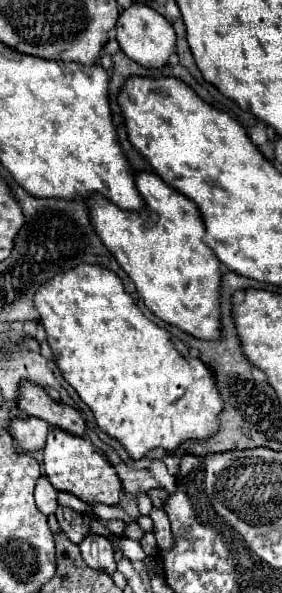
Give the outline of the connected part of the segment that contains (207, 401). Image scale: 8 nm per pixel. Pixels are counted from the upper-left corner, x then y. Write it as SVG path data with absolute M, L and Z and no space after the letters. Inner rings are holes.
M78 265L72 271L58 273L52 281L48 281L44 287L40 287L38 293L36 293L36 297L34 297L34 305L36 305L38 313L40 313L40 323L46 329L48 343L50 343L50 349L54 353L54 361L56 361L56 365L58 365L64 381L68 385L72 385L76 389L76 393L80 395L80 399L92 409L98 427L106 435L110 435L112 439L120 441L122 447L128 451L128 455L132 459L136 459L136 461L138 459L144 459L148 455L148 451L158 449L158 447L162 447L166 453L174 453L184 441L206 441L206 439L210 439L220 429L218 417L224 411L224 399L220 399L220 391L216 387L216 381L212 377L212 371L200 359L189 358L187 356L189 348L184 343L177 338L170 338L170 333L166 329L158 327L156 323L152 323L150 319L144 317L144 313L138 309L138 305L134 303L134 299L124 291L124 285L122 285L122 281L120 281L120 277L116 273L112 273L112 271L104 269L104 267L96 267L96 265Z

